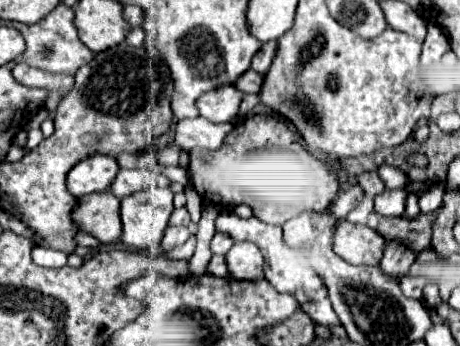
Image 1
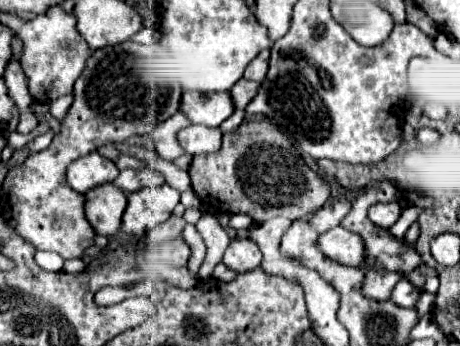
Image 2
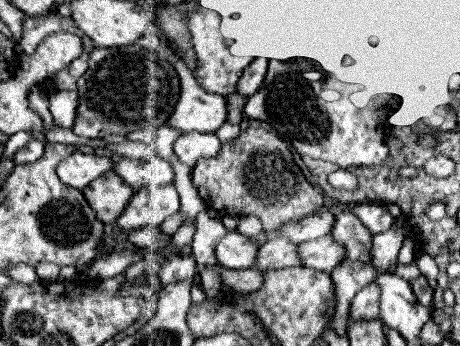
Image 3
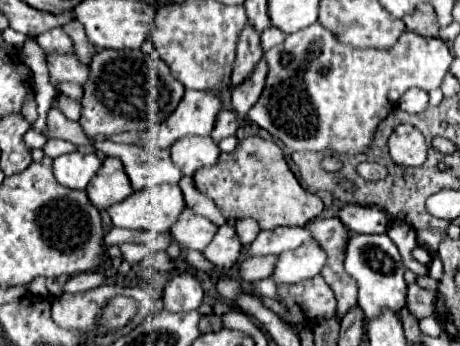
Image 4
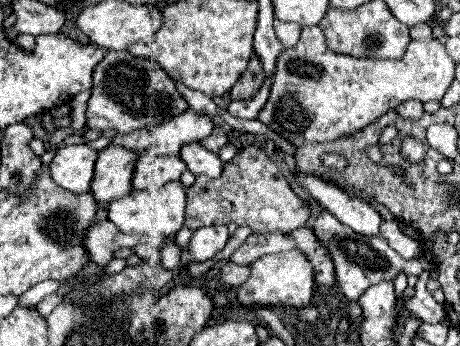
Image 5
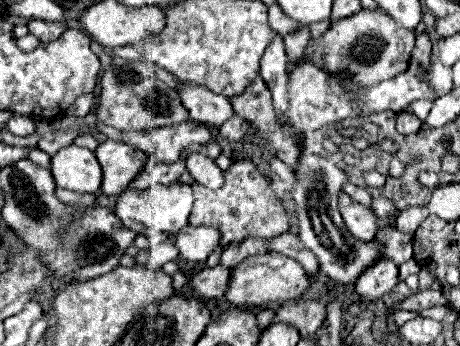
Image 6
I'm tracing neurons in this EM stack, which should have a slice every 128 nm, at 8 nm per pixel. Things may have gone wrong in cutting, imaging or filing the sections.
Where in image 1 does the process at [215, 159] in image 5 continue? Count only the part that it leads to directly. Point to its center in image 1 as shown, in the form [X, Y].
[190, 133]

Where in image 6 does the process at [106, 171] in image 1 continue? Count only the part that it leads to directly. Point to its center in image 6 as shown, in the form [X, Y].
[75, 169]

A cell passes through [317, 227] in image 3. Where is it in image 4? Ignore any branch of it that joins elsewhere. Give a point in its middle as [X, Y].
[270, 243]

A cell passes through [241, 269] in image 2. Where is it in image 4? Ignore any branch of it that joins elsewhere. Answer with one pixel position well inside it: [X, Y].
[225, 250]

